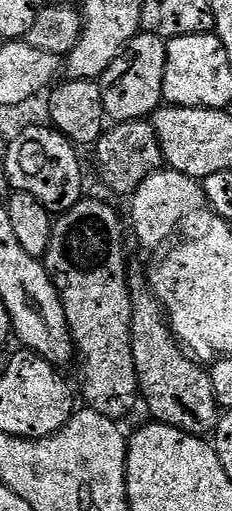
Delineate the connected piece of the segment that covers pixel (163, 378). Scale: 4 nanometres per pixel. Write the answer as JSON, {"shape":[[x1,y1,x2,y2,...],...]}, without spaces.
{"shape":[[143,290,143,292,135,291,130,301,130,354,134,362,134,375,136,377,137,391,140,393,140,396,142,392,143,398,146,399,146,404,148,407,150,407,151,414,154,415,151,417,153,417,155,421,170,425,172,428,180,428,182,431,191,434,197,433,199,431,198,427,200,427,201,424,209,418,210,411,215,411,216,408,214,391,210,386,210,377,205,371,201,372,201,370,198,369,201,367,199,367,199,365,195,363,195,361,191,359,191,357,187,355,187,353,183,351,183,349,176,343,168,327,167,321,160,315,160,306,158,302,154,299,153,295,151,295,151,293,146,290]]}

